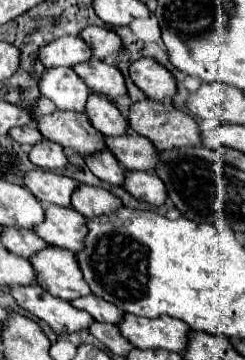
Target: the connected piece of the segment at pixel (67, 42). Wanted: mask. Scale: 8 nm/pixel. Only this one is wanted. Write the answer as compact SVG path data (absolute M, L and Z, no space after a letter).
M63 36L53 40L51 44L43 46L39 52L39 60L47 68L57 68L57 66L67 66L73 68L75 64L83 64L91 60L91 50L85 46L85 42L77 36Z

